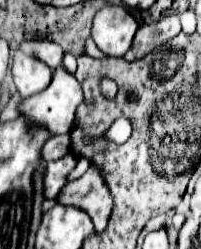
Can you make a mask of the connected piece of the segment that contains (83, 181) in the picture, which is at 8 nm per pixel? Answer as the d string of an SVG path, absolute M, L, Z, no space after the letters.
M90 167L80 179L66 183L56 201L60 205L72 205L88 213L96 231L106 229L108 217L112 213L112 197L96 169Z

